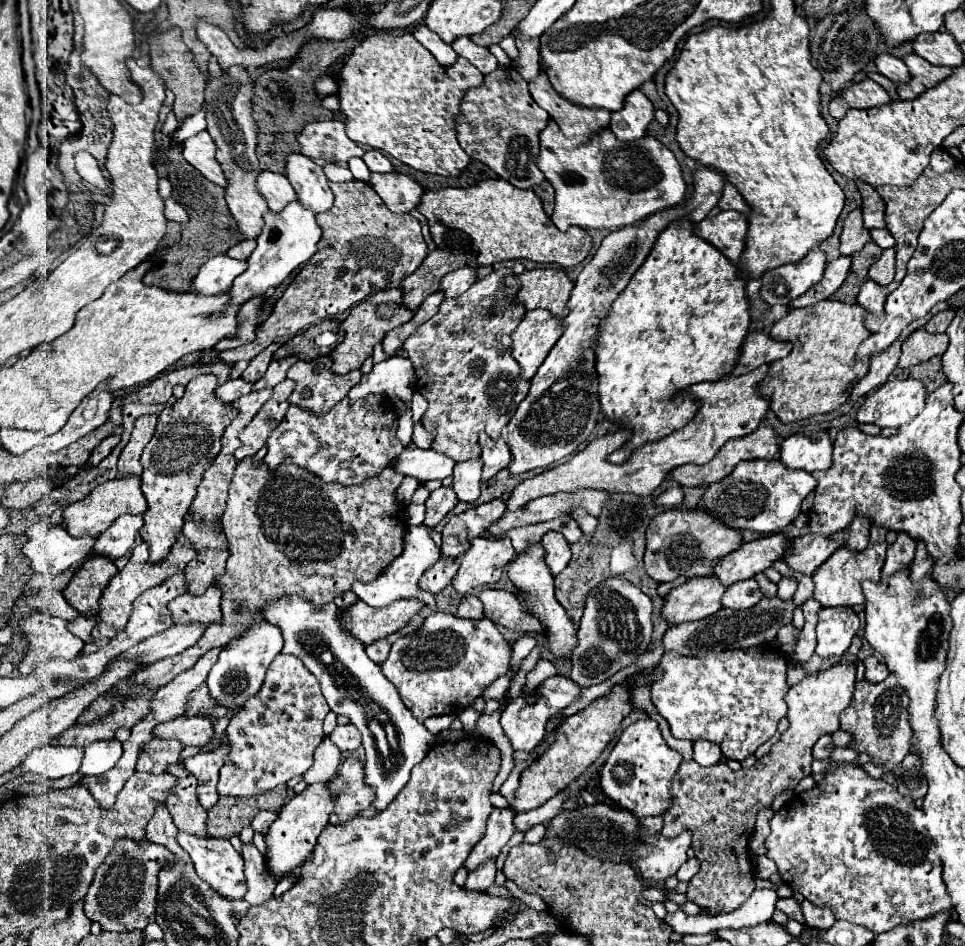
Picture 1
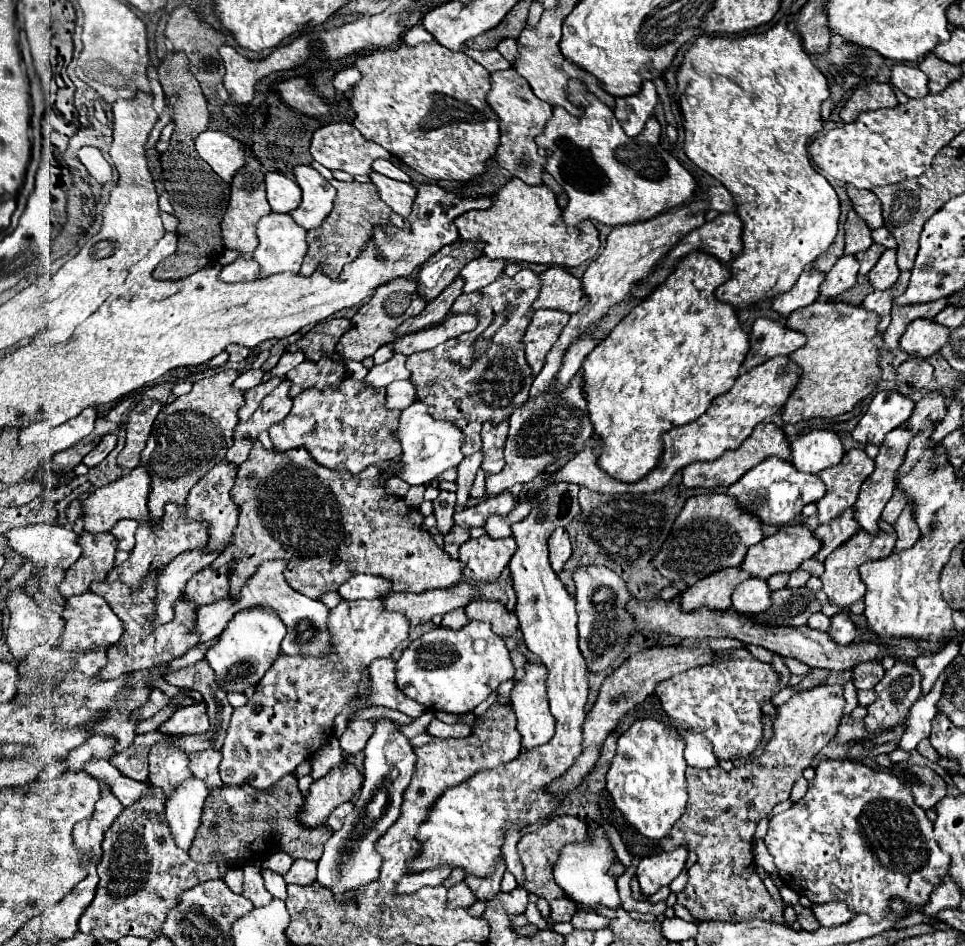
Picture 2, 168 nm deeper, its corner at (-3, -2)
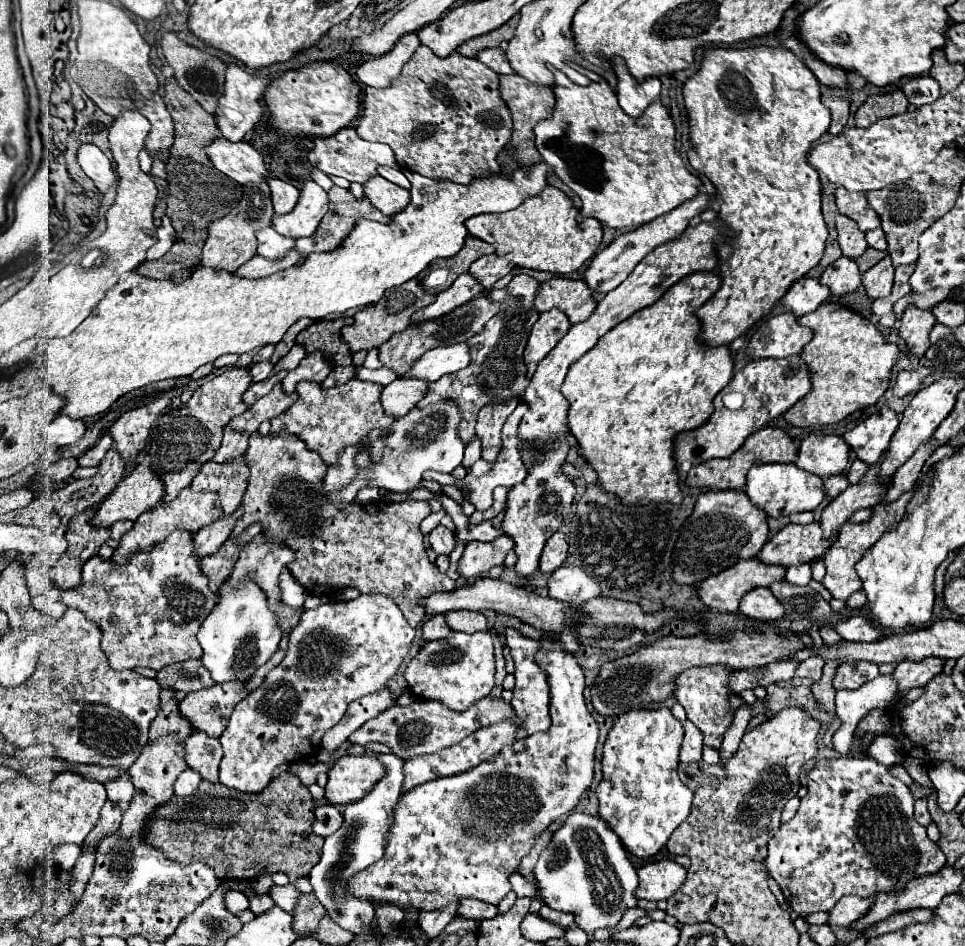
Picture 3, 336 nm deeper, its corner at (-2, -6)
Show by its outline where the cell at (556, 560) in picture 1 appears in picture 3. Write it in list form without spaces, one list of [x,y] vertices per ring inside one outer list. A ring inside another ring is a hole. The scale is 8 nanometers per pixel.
[[[561,531],[553,533],[553,537],[547,539],[547,545],[541,553],[541,559],[539,559],[539,569],[543,573],[553,573],[567,557],[567,541],[565,541],[565,535]]]

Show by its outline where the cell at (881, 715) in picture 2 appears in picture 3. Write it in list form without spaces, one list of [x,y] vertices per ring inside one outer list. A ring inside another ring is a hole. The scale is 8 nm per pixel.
[[[927,657],[923,661],[901,661],[895,671],[893,677],[899,683],[899,691],[907,691],[911,687],[921,687],[925,685],[931,677],[935,677],[937,673],[943,671],[945,659],[941,657]]]

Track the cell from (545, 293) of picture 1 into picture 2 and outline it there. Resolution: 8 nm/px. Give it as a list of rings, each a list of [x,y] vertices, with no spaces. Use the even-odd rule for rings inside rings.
[[[550,267],[540,273],[540,295],[534,301],[534,309],[558,309],[564,313],[576,313],[586,305],[582,283],[564,267]]]

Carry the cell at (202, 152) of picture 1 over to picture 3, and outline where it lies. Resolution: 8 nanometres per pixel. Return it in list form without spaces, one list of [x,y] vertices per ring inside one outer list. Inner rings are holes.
[[[219,137],[213,141],[213,145],[209,145],[207,153],[221,173],[233,181],[239,181],[241,185],[261,183],[269,175],[263,155],[251,143],[231,143]]]

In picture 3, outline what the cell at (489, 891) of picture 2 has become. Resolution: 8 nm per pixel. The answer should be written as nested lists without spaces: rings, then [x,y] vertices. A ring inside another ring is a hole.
[[[473,899],[461,901],[461,907],[457,909],[457,917],[475,919],[475,921],[491,919],[495,915],[497,915],[497,907],[495,905],[483,905],[481,901],[473,901]]]

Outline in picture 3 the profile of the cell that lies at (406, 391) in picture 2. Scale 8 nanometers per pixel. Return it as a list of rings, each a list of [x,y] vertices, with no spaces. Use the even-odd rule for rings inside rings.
[[[401,377],[383,387],[381,391],[381,405],[387,415],[399,419],[407,415],[425,395],[429,381],[415,379],[415,377]]]

